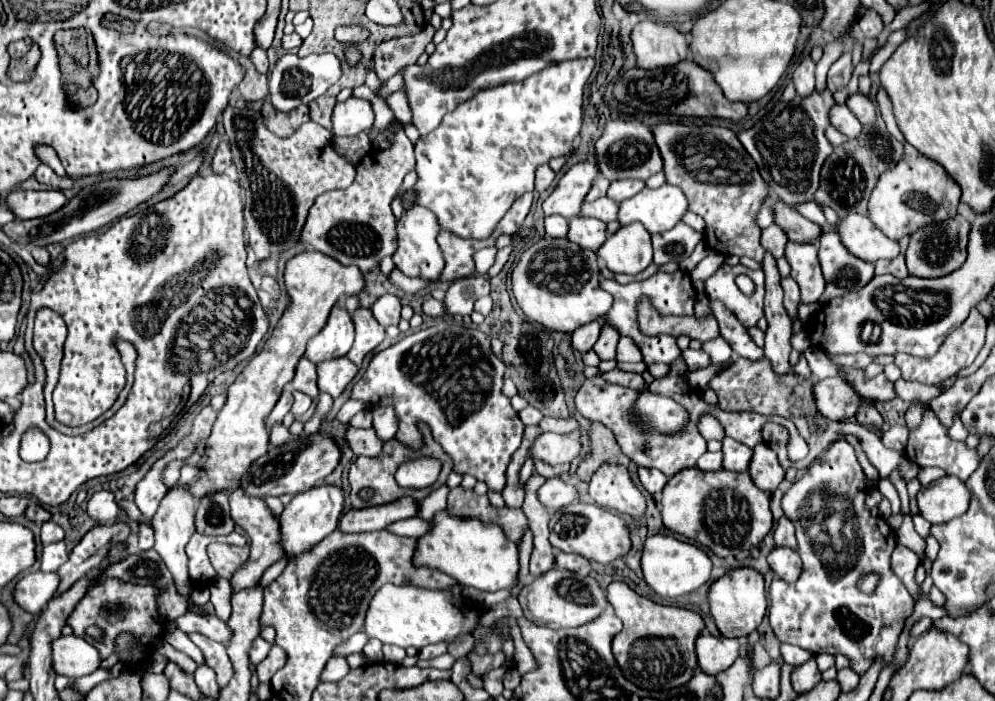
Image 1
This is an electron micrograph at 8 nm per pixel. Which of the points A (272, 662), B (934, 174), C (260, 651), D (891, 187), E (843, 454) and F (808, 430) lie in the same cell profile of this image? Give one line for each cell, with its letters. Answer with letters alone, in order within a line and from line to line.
A
B D
C
E
F

